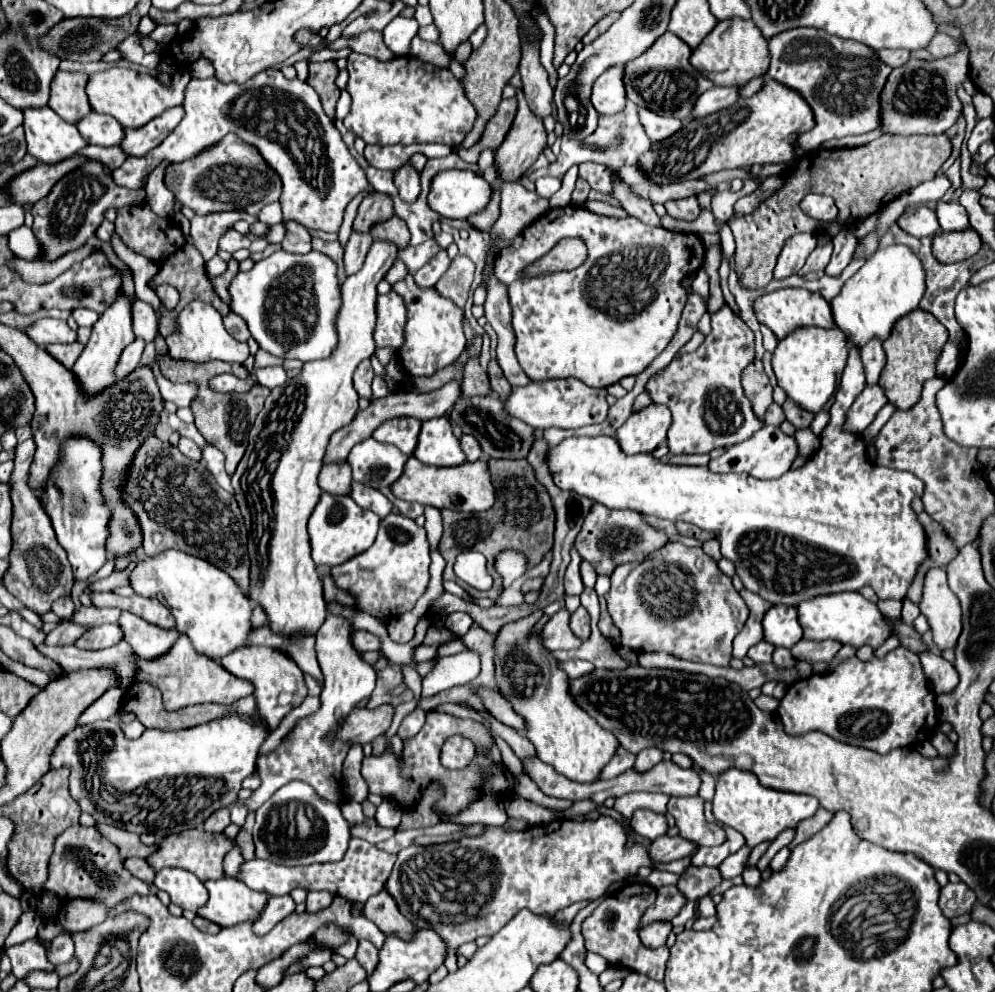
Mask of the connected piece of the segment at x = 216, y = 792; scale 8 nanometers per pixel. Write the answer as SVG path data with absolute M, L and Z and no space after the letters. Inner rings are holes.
M234 712L232 716L220 718L216 722L200 724L186 730L144 730L136 740L128 740L118 726L116 718L100 720L94 724L76 726L60 744L54 746L50 764L54 768L66 766L70 770L70 794L84 812L90 812L98 824L110 824L124 828L134 834L154 834L162 840L168 834L178 834L188 828L200 828L202 822L218 808L230 806L236 800L240 782L254 772L256 754L266 732L264 718L256 716L262 724L250 726L240 720Z

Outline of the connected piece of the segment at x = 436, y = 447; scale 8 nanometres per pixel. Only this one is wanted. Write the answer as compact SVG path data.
M446 416L422 422L414 456L432 466L460 466L466 462L460 440L452 434Z

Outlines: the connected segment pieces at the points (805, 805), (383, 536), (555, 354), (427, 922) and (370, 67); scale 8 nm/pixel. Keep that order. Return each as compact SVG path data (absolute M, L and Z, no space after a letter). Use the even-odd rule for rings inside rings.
M728 768L718 776L716 794L712 800L712 812L716 820L724 822L726 826L738 830L750 848L764 840L774 840L778 832L784 828L796 828L796 824L804 818L810 818L818 810L818 800L806 794L782 792L774 788L766 788L758 782L758 778L750 770Z
M388 514L380 522L376 542L356 558L330 570L334 584L356 598L356 606L374 618L392 618L410 612L430 582L430 544L426 530L412 518Z
M564 206L564 208L552 208L546 214L542 214L534 224L530 224L528 228L524 228L506 248L500 250L500 254L496 256L496 268L494 274L498 278L498 282L504 282L508 286L508 298L510 298L510 308L512 308L512 328L516 332L516 358L522 366L522 370L528 374L530 380L546 380L546 378L580 378L582 382L586 382L588 386L594 388L606 388L614 382L618 382L624 376L632 376L632 374L640 374L672 340L672 336L678 330L678 322L680 322L680 314L684 310L686 298L688 298L688 288L682 284L684 278L694 276L704 262L704 242L700 236L696 234L680 234L680 232L672 232L666 228L652 228L652 226L644 226L644 222L640 222L638 218L626 216L626 218L608 218L608 216L600 216L594 214L582 206ZM560 238L582 238L588 246L588 258L582 266L570 270L570 272L554 272L554 274L546 274L546 276L536 276L536 278L520 278L522 268L526 268L528 264L536 262L538 258L542 258Z
M600 816L594 822L562 818L546 826L530 826L522 832L506 830L502 826L484 826L484 832L478 836L462 836L454 842L408 846L400 850L386 888L394 896L400 912L416 928L432 928L446 940L448 956L444 966L448 972L456 972L456 948L478 936L494 936L518 914L518 910L528 908L536 914L556 914L574 902L596 900L614 882L624 880L628 874L636 874L640 866L648 866L648 854L640 844L634 844L630 850L626 850L624 844L626 834L610 816Z
M352 52L348 58L348 92L352 94L352 108L344 118L344 126L360 136L366 144L448 144L460 148L460 142L468 136L476 122L476 108L468 102L464 86L454 78L450 70L440 70L424 64L410 56L398 56L394 60L382 62L366 54Z

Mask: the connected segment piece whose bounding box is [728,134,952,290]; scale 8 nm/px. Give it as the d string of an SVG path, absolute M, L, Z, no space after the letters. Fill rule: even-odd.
M946 134L940 136L880 136L870 144L858 148L838 148L820 152L810 152L798 158L798 162L784 172L784 184L752 214L732 216L728 226L734 232L736 240L736 274L740 278L740 286L746 290L762 290L772 280L772 270L776 266L778 254L784 242L800 232L808 234L826 234L828 228L820 226L816 218L810 218L802 212L800 200L808 192L820 192L834 196L836 208L840 210L840 224L850 230L854 222L876 214L890 200L898 198L902 192L912 190L914 186L932 180L938 168L948 160L952 152L950 138Z

